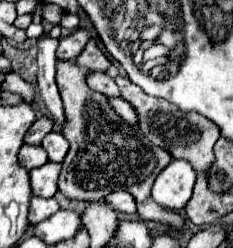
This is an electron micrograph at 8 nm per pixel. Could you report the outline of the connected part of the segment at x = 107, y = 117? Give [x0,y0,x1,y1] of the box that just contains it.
[56,62,182,228]

